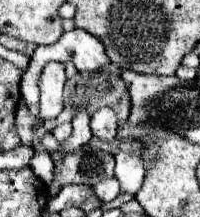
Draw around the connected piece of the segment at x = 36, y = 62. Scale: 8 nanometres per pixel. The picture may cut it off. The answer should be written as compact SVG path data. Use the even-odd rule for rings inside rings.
M72 29L72 31L64 33L62 39L58 39L58 43L38 45L36 51L34 51L34 55L32 55L32 59L30 59L30 67L28 67L28 71L24 73L22 83L20 83L20 91L22 91L22 97L24 97L26 103L28 103L30 113L34 113L34 109L38 109L38 97L40 97L40 93L38 93L38 77L40 77L44 65L50 63L50 61L62 61L62 63L68 63L68 61L70 61L70 63L74 63L74 67L76 67L78 71L82 71L82 73L84 73L84 71L96 71L96 69L100 69L100 67L110 65L110 59L108 59L108 55L106 55L106 51L104 51L102 41L100 41L98 37L94 37L94 35L90 35L88 31L82 31L82 29Z

